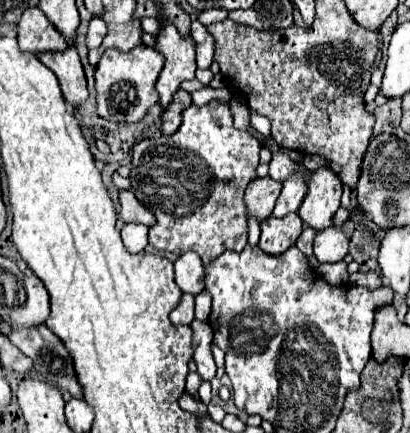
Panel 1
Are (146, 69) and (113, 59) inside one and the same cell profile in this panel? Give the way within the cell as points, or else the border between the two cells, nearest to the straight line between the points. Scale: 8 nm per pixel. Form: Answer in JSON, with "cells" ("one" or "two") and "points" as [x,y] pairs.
{"cells":"one","points":[[129,73]]}

